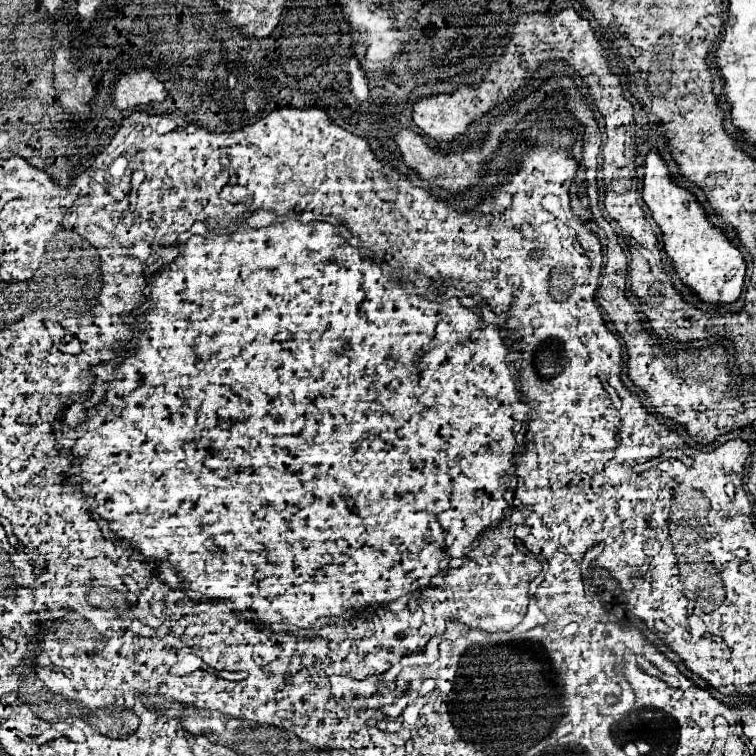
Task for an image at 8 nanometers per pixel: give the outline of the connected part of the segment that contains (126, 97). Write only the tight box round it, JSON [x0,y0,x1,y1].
[113,69,167,109]

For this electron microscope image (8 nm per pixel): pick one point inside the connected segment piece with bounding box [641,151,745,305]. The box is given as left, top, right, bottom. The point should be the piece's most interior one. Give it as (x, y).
(708, 263)

